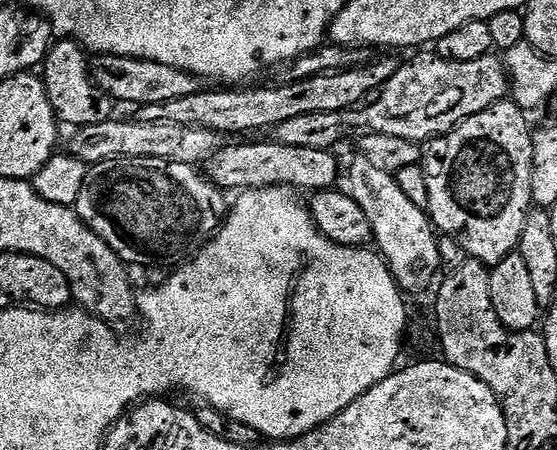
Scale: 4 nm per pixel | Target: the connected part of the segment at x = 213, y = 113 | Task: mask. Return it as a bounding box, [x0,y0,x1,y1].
[135,55,399,135]

